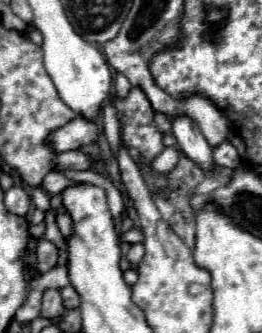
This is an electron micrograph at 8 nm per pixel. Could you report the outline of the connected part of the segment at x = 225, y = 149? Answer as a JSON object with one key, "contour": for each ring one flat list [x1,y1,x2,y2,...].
{"contour":[[222,142,216,150,214,150,214,160,220,166,228,166,228,168,238,168,242,164,238,150,234,148,232,142]]}

